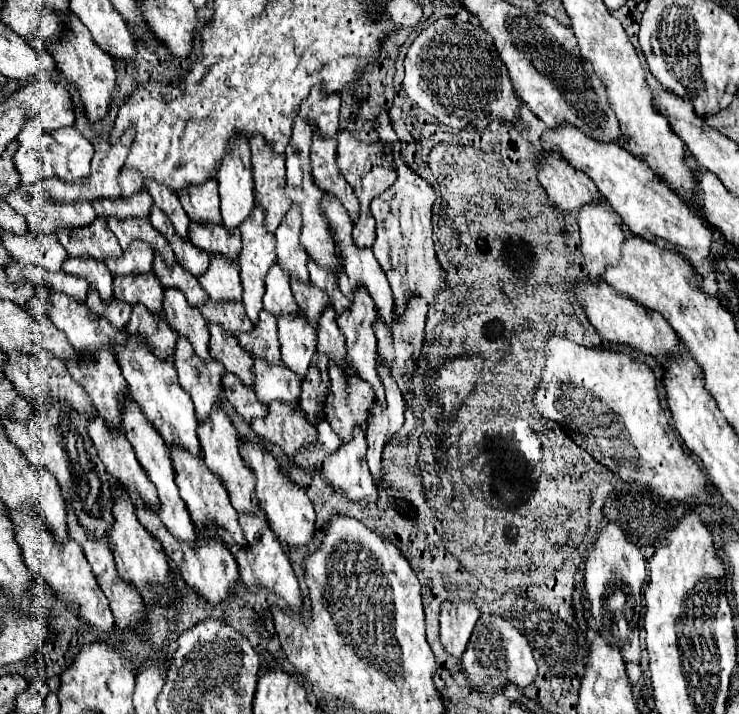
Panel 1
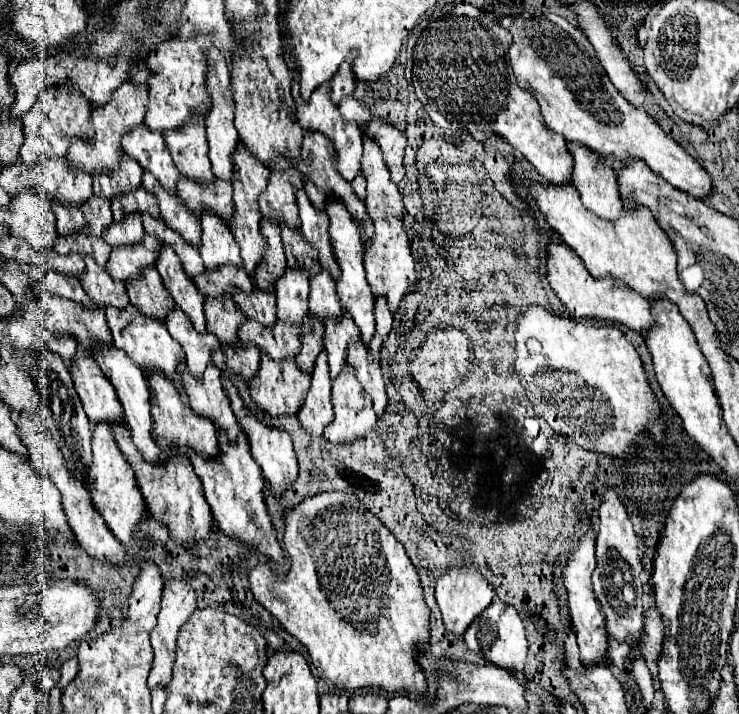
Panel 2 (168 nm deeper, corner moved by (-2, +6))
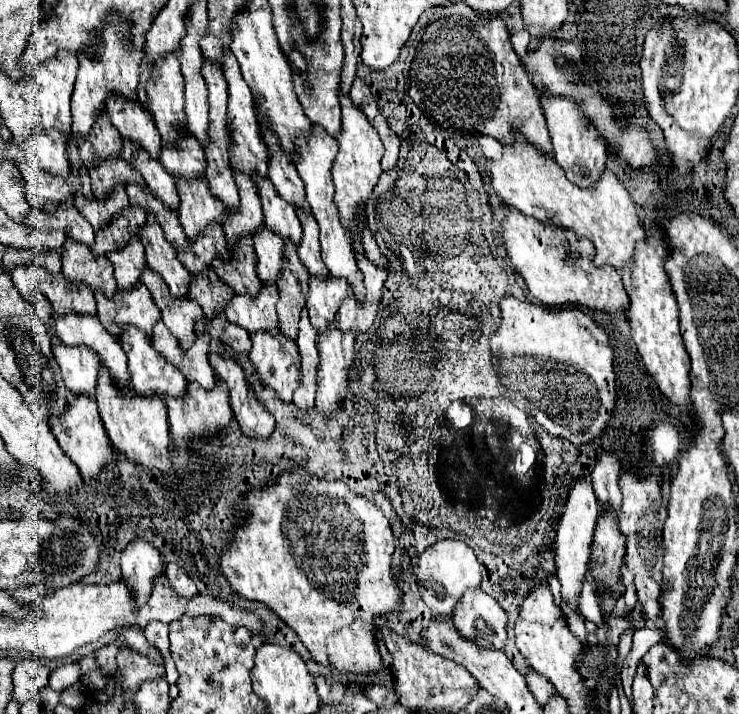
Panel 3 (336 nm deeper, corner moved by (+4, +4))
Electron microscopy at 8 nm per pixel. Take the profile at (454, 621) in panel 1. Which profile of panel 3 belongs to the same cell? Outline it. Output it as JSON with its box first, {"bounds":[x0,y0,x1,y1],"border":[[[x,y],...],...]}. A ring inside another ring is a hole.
{"bounds":[417,541,481,619],"border":[[[437,541],[431,547],[427,547],[419,555],[419,571],[417,571],[417,585],[421,599],[429,605],[433,617],[447,619],[453,617],[455,605],[463,597],[467,589],[479,589],[481,587],[481,565],[473,553],[473,549],[463,541]]]}

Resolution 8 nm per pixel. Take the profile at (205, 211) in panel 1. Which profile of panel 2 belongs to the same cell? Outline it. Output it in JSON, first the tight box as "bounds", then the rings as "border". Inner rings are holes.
{"bounds":[163,119,215,183],"border":[[[191,119],[183,131],[167,131],[163,135],[177,169],[195,181],[213,183],[215,175],[207,159],[207,139],[203,119]]]}

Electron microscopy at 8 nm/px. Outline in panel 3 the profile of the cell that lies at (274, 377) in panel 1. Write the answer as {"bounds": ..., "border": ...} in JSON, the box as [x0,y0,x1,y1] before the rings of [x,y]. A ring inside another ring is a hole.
{"bounds":[225,289,279,335],"border":[[[261,289],[259,297],[241,297],[235,295],[233,301],[229,301],[229,309],[225,309],[225,317],[247,329],[249,333],[267,331],[277,335],[279,333],[279,317],[277,317],[277,305],[279,291],[277,289]]]}

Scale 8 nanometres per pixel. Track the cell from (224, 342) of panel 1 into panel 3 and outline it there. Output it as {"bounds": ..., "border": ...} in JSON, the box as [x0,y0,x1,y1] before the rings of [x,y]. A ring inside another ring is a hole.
{"bounds":[187,269,235,319],"border":[[[207,269],[205,273],[193,277],[187,297],[201,305],[207,319],[213,319],[225,313],[225,307],[235,293],[213,273],[213,269]]]}

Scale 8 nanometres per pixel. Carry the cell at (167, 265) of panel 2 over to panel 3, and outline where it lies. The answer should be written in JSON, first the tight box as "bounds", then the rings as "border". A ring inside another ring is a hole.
{"bounds":[141,217,191,299],"border":[[[147,217],[145,233],[141,233],[147,267],[157,271],[163,277],[163,281],[167,283],[167,287],[175,299],[183,299],[189,291],[191,275],[177,261],[177,251],[165,241],[165,237],[161,233],[161,225],[157,225],[157,231],[149,231],[149,227],[153,227],[155,223],[157,221],[153,221],[153,217]]]}

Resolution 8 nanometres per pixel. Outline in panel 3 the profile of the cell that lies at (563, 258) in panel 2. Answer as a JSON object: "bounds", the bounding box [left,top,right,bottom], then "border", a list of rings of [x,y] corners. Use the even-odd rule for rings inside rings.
{"bounds":[501,209,629,313],"border":[[[505,209],[501,239],[507,247],[511,265],[523,275],[531,295],[543,305],[579,305],[603,313],[625,313],[629,295],[623,289],[621,273],[609,265],[593,265],[593,245],[583,237],[573,237],[567,229],[553,229],[549,221],[525,217],[515,209]]]}

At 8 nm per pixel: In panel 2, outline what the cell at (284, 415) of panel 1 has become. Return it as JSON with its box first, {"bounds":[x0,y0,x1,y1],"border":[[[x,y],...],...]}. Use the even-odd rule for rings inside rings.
{"bounds":[249,353,311,415],"border":[[[261,353],[259,361],[259,371],[251,379],[249,389],[251,389],[251,399],[269,415],[295,415],[303,403],[303,397],[307,395],[311,381],[311,373],[303,373],[297,365],[295,359],[281,359],[273,361],[267,353]]]}

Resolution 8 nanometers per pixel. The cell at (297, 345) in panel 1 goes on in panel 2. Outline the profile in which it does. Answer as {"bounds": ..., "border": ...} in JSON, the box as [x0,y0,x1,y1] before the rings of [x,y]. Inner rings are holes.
{"bounds":[277,267,309,327],"border":[[[285,267],[285,275],[277,279],[277,317],[289,319],[297,327],[307,317],[307,297],[309,297],[309,275],[303,269]]]}

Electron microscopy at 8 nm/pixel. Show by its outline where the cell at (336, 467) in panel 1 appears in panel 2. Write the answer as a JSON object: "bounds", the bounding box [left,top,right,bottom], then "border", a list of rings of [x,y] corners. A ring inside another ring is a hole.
{"bounds":[323,363,377,443],"border":[[[349,363],[333,379],[331,403],[335,419],[323,433],[331,443],[351,443],[375,427],[377,415],[373,411],[371,397],[363,391],[363,387],[359,387]]]}

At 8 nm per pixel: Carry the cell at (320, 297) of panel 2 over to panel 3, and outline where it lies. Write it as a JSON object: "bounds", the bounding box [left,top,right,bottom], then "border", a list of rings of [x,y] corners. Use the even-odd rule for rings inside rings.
{"bounds":[297,209,329,281],"border":[[[297,209],[297,213],[299,213],[301,225],[303,225],[303,241],[297,249],[299,259],[307,267],[309,275],[325,281],[329,277],[329,269],[325,269],[325,263],[321,259],[321,247],[319,247],[319,237],[317,237],[317,221],[311,215],[301,213],[299,209]]]}

